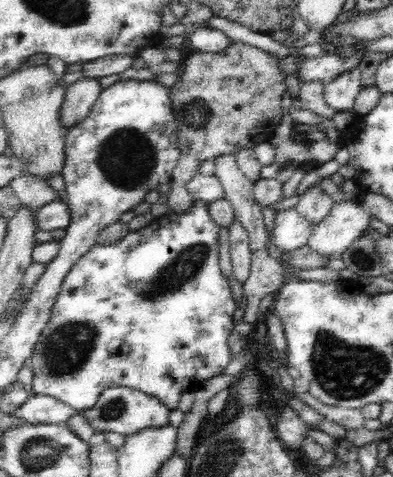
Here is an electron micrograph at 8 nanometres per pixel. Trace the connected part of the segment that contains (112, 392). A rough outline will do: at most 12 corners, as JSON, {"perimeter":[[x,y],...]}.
{"perimeter":[[106,388],[83,416],[96,433],[168,425],[156,396]]}

